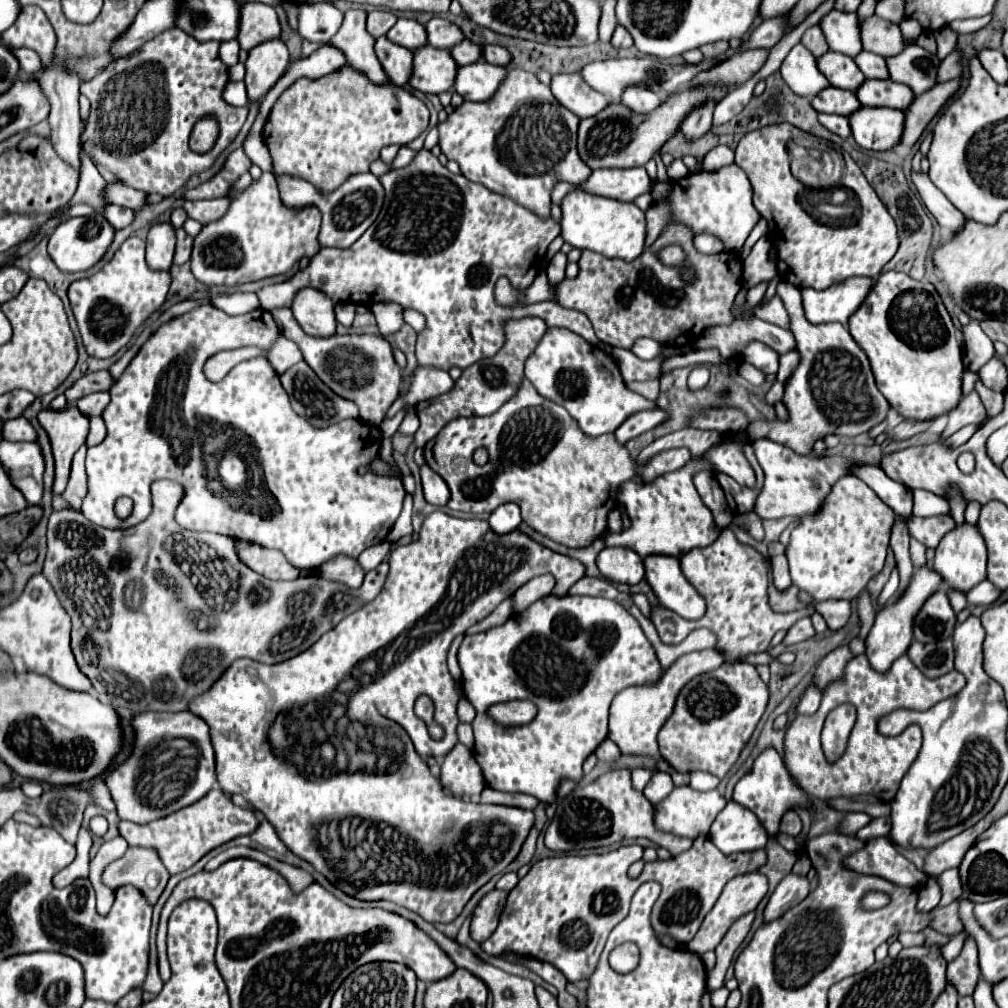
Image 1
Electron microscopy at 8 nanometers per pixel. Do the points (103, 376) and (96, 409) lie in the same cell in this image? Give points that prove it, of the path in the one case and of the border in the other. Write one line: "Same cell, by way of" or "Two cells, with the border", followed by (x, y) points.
Two cells, with the border (76, 404), (76, 402), (85, 395), (90, 395), (91, 393), (96, 393), (97, 391), (109, 392)

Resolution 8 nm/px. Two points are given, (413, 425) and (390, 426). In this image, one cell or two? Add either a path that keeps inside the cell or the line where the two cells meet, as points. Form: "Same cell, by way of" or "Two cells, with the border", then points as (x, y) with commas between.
Two cells, with the border (398, 432), (399, 427), (401, 426), (403, 419), (405, 418), (405, 413), (408, 410)

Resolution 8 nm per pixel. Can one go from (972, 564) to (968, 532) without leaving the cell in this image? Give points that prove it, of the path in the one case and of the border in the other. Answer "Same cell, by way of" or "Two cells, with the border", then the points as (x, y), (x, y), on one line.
Same cell, by way of (970, 563)

